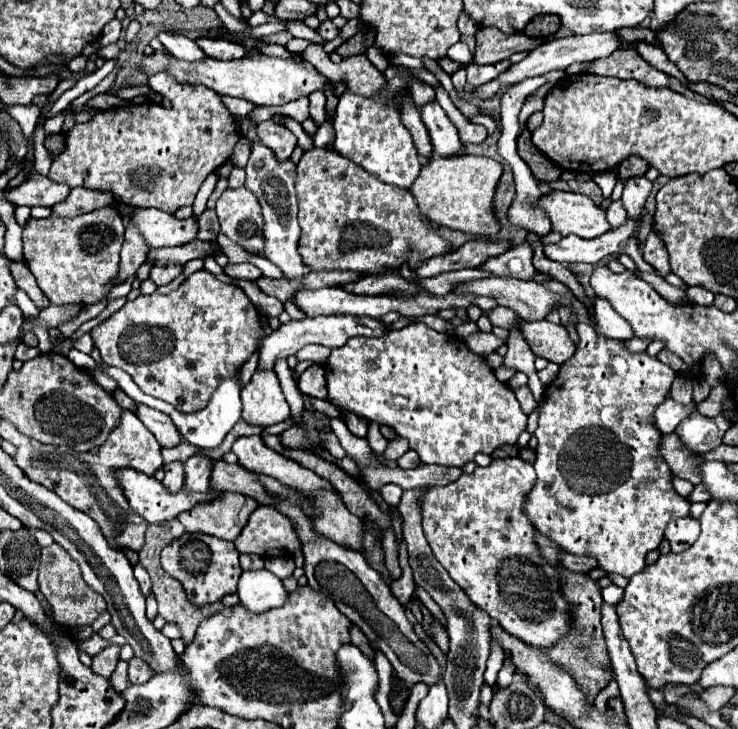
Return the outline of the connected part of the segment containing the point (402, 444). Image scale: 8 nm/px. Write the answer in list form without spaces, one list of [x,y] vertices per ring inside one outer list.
[[[396,437],[396,439],[392,439],[392,441],[388,443],[388,449],[384,451],[384,457],[390,459],[390,461],[396,461],[396,459],[400,459],[406,451],[408,451],[408,441],[402,439],[402,437]]]

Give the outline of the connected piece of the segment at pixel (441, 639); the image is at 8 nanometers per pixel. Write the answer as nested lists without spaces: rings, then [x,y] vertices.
[[[436,619],[432,621],[432,631],[434,631],[434,643],[440,647],[442,653],[446,653],[448,651],[448,635],[446,635],[446,631],[442,629],[442,625]]]

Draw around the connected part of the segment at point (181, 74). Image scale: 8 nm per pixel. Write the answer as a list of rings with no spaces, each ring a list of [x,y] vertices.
[[[154,53],[144,57],[142,71],[146,75],[154,75],[158,71],[168,71],[182,83],[192,85],[206,85],[214,89],[218,95],[228,97],[242,97],[254,105],[284,105],[300,97],[308,97],[314,91],[324,91],[330,83],[322,73],[318,73],[308,61],[296,59],[280,59],[268,55],[252,55],[236,61],[218,61],[218,59],[204,59],[204,61],[180,61],[170,57],[168,53]]]

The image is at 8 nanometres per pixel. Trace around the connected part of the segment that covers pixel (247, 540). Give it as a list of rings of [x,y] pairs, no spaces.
[[[258,507],[248,523],[244,525],[244,529],[240,531],[240,535],[234,539],[236,551],[238,553],[256,553],[260,557],[292,557],[296,549],[300,549],[300,539],[296,537],[296,531],[290,523],[288,517],[280,515],[274,507]]]

